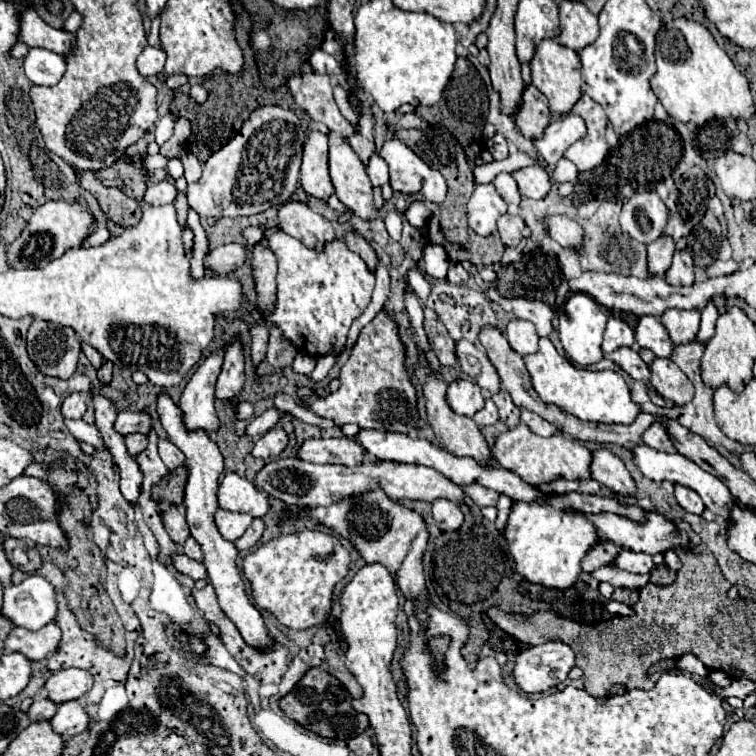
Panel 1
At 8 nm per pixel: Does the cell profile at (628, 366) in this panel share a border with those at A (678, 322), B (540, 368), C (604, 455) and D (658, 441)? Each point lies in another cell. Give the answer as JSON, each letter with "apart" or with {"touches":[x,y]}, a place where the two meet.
{"A":"apart","B":{"touches":[621,372]},"C":"apart","D":"apart"}

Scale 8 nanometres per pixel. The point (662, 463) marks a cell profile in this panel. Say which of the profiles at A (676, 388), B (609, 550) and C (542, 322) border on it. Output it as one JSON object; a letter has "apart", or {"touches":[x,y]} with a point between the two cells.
{"A":"apart","B":"apart","C":"apart"}

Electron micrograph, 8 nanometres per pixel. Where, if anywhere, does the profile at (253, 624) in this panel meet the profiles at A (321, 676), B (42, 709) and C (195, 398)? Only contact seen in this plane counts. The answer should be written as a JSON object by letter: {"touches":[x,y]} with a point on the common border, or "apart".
{"A":"apart","B":"apart","C":{"touches":[184,421]}}

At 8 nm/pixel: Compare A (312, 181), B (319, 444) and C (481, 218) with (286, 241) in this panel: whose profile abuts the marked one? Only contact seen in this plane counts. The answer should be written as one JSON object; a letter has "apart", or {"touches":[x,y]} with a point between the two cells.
{"A":"apart","B":"apart","C":"apart"}

